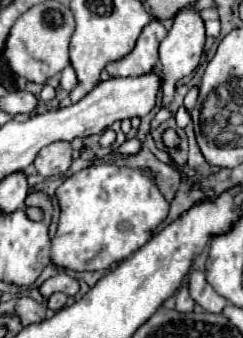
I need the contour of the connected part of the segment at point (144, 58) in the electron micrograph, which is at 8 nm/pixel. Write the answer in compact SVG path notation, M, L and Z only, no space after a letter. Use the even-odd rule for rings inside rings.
M152 20L142 30L134 50L124 58L120 58L120 60L116 60L112 64L106 64L106 72L112 78L140 76L140 74L150 72L158 62L158 46L164 40L164 36L166 36L166 28L162 26L162 22Z

